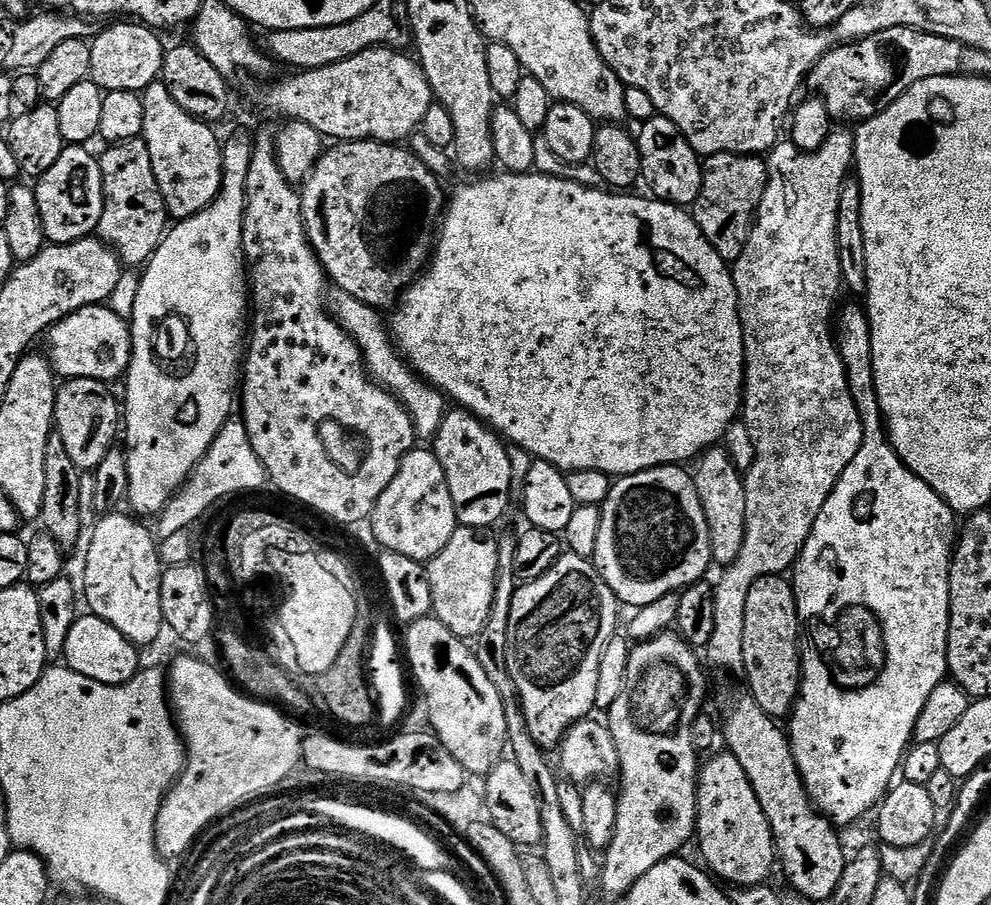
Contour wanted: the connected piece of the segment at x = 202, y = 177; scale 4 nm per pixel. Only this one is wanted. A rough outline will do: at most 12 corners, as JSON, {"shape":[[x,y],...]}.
{"shape":[[162,82],[142,93],[164,206],[206,210],[224,181],[222,144]]}

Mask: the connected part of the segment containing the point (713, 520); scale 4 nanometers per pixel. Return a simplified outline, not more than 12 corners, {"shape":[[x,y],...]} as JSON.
{"shape":[[722,448],[693,473],[713,563],[728,568],[744,545],[744,481]]}

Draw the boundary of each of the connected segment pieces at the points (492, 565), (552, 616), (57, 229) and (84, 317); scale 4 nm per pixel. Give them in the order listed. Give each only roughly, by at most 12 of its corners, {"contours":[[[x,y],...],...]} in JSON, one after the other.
{"contours":[[[457,527],[426,564],[432,611],[455,636],[480,635],[502,548]],[[564,554],[521,583],[507,671],[544,750],[596,708],[616,595]],[[68,146],[35,181],[49,245],[97,231],[100,161]],[[104,304],[50,329],[55,371],[113,382],[132,359],[129,321]]]}

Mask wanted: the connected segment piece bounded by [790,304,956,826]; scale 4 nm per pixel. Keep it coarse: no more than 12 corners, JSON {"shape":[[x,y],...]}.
{"shape":[[863,444],[790,572],[792,756],[833,825],[893,787],[948,676],[956,513]]}

